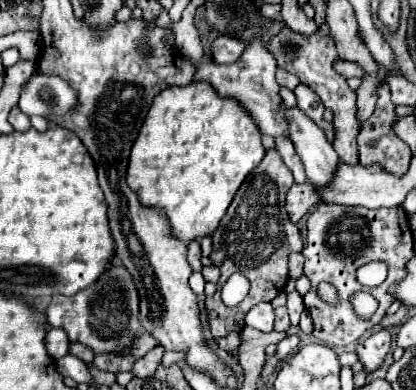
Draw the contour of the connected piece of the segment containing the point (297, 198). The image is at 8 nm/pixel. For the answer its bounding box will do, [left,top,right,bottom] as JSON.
[287,182,321,224]

